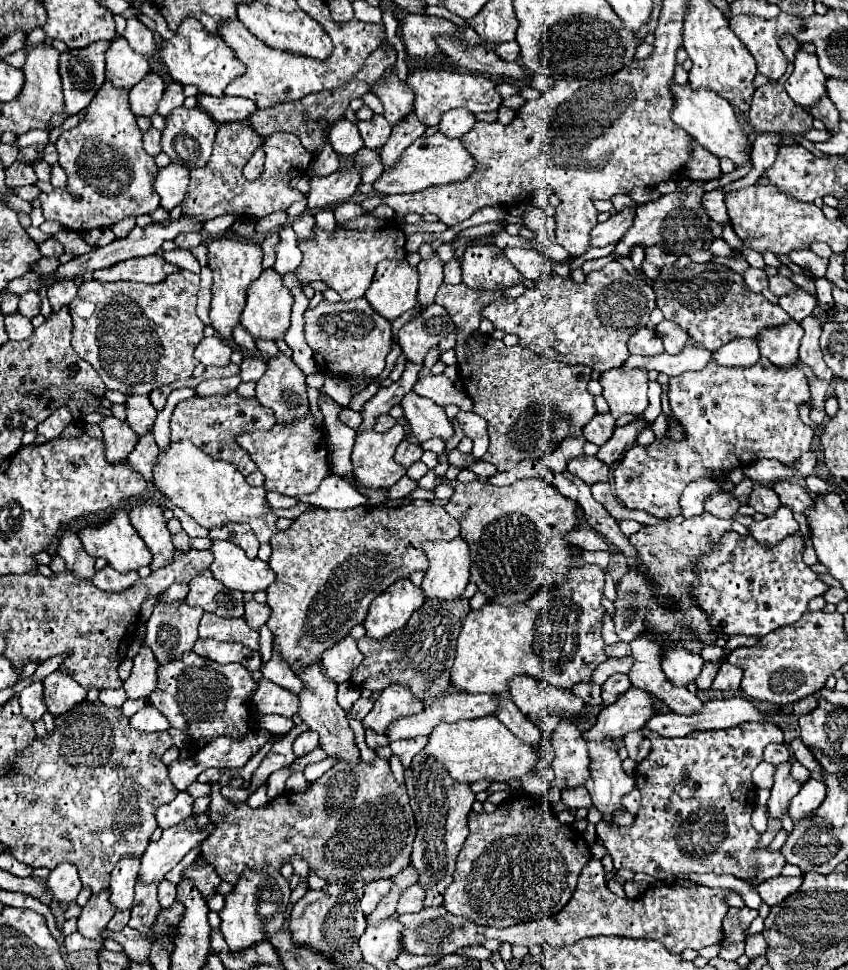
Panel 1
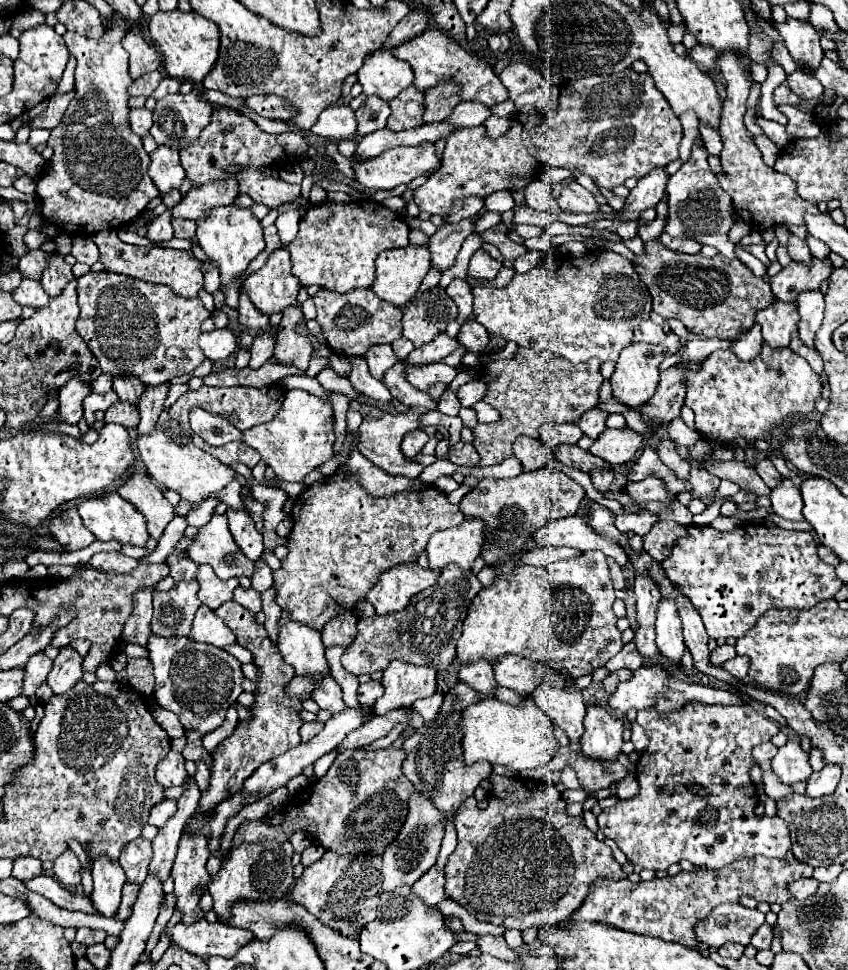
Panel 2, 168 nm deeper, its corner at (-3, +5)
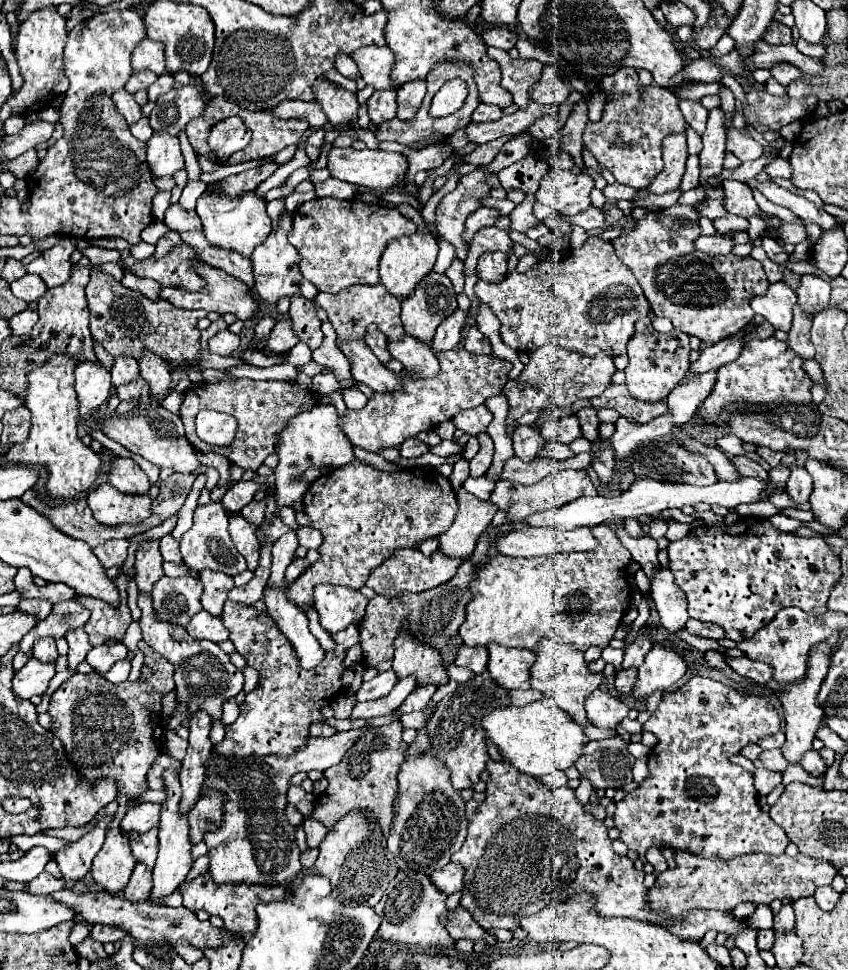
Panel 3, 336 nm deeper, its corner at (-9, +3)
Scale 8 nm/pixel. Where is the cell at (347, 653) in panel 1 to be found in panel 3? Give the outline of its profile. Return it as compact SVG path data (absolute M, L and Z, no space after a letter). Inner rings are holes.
M319 584L315 588L315 610L319 612L321 626L333 636L345 630L349 624L363 620L367 598L359 590L345 586Z

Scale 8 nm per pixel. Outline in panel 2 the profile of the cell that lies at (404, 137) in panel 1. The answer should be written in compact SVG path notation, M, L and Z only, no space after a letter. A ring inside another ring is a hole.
M409 86L391 102L391 116L387 120L387 128L393 132L401 132L407 128L417 128L423 124L423 92Z

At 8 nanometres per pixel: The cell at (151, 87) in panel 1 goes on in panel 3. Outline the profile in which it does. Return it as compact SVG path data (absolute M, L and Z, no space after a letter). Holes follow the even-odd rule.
M141 70L141 72L133 72L133 76L129 78L129 82L127 82L127 86L125 86L125 90L127 92L131 92L131 94L135 94L137 90L147 90L153 82L155 82L155 74L151 74L151 72L147 72L147 70Z

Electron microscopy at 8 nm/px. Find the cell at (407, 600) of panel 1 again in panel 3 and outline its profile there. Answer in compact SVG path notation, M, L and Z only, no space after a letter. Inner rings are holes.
M419 548L395 550L393 558L389 558L387 562L383 562L383 566L379 566L371 572L367 586L385 598L397 598L403 592L423 592L423 590L435 588L435 586L451 580L459 568L459 562L461 560L457 560L457 558L447 558L445 554L441 554L441 550L433 552L431 558L423 556Z

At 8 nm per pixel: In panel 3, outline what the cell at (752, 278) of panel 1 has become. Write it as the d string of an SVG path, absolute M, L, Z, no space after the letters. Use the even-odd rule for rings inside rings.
M751 216L748 218L749 229L747 231L750 241L749 244L752 244L756 239L758 239L763 231L766 230L764 221L758 216Z

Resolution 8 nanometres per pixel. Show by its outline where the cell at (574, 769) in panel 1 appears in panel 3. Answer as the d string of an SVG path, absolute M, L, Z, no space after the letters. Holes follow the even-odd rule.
M549 638L539 644L539 650L535 652L537 660L533 666L533 676L531 676L531 688L539 690L543 696L553 698L561 710L565 710L579 726L583 726L583 732L589 740L603 740L607 738L607 730L599 730L591 726L585 714L585 700L593 694L593 690L601 684L601 674L593 674L587 670L587 664L583 660L583 654L575 650L569 644L557 644Z

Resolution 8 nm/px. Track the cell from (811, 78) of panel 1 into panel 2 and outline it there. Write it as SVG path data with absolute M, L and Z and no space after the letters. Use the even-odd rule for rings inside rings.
M787 18L787 22L777 24L777 30L781 32L789 54L797 64L817 68L823 58L823 50L819 46L819 34L811 26L811 22Z

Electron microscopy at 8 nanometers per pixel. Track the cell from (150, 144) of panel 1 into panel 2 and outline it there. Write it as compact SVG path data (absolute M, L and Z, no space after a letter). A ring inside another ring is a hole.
M131 108L129 110L129 124L135 134L139 134L139 136L149 134L149 128L153 126L151 112L147 108Z

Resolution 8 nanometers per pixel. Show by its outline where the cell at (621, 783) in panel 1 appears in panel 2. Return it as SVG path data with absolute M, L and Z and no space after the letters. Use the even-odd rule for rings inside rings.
M587 706L587 714L585 714L585 734L583 734L583 748L581 752L585 756L591 758L599 758L599 760L607 760L613 762L617 760L617 754L621 750L623 744L623 720L615 718L607 708L603 706Z

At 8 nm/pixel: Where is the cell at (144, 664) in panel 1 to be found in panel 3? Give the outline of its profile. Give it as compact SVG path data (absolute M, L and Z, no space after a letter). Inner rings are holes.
M147 542L145 546L139 548L137 552L137 574L135 582L139 586L139 592L145 596L151 596L153 584L163 576L163 558L159 554L159 542Z

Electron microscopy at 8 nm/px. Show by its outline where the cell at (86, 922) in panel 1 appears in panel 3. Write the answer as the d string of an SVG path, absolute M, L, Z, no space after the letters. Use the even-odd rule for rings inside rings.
M121 828L109 830L103 848L93 858L93 880L109 894L119 894L125 890L135 864L137 862L131 858L127 832Z

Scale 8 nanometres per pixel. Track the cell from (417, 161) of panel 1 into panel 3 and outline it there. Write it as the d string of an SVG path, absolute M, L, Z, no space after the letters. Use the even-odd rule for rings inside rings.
M331 148L329 156L327 156L327 168L329 174L337 180L343 182L351 182L355 186L361 188L369 188L369 190L379 190L379 192L387 192L387 190L395 190L399 180L405 176L409 162L405 154L399 152L385 152L385 150L353 150L353 148Z

